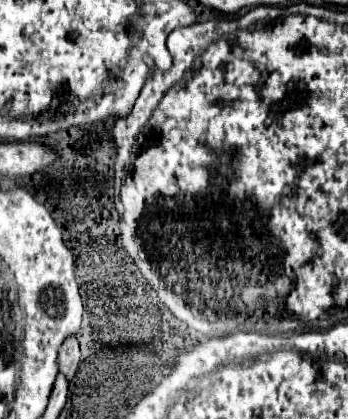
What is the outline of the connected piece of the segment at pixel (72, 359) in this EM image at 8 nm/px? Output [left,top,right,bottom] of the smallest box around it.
[58,336,80,380]

